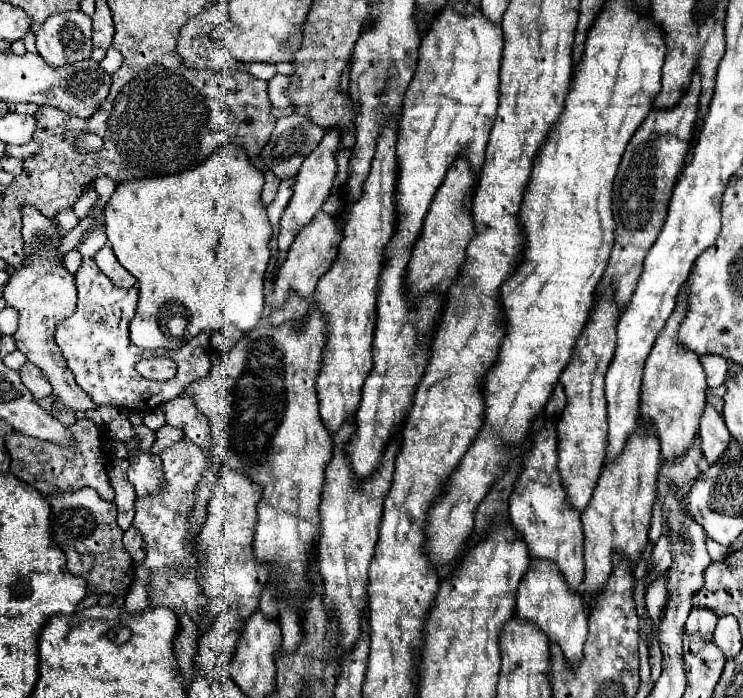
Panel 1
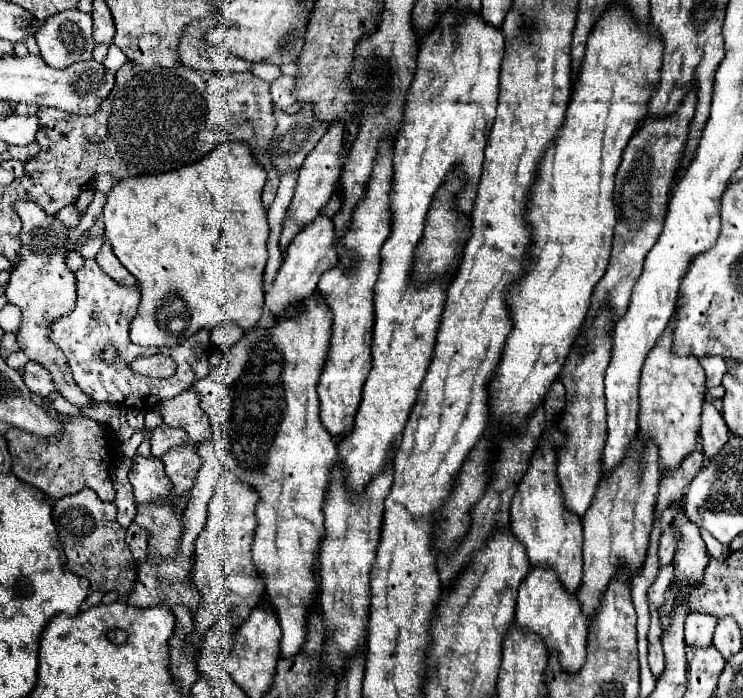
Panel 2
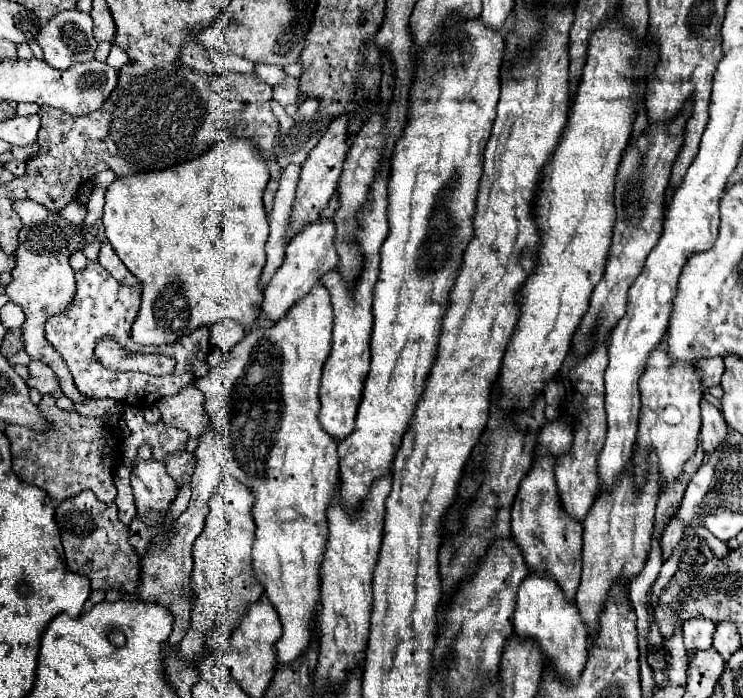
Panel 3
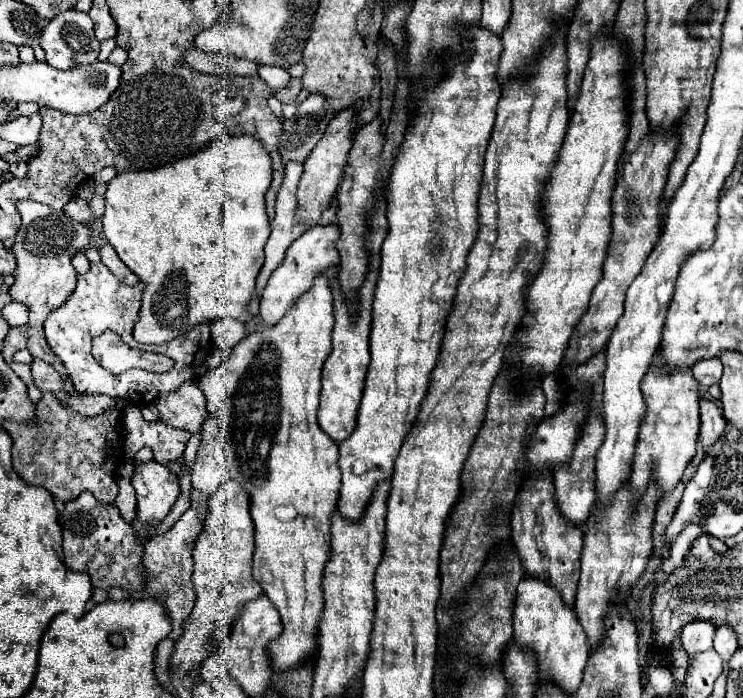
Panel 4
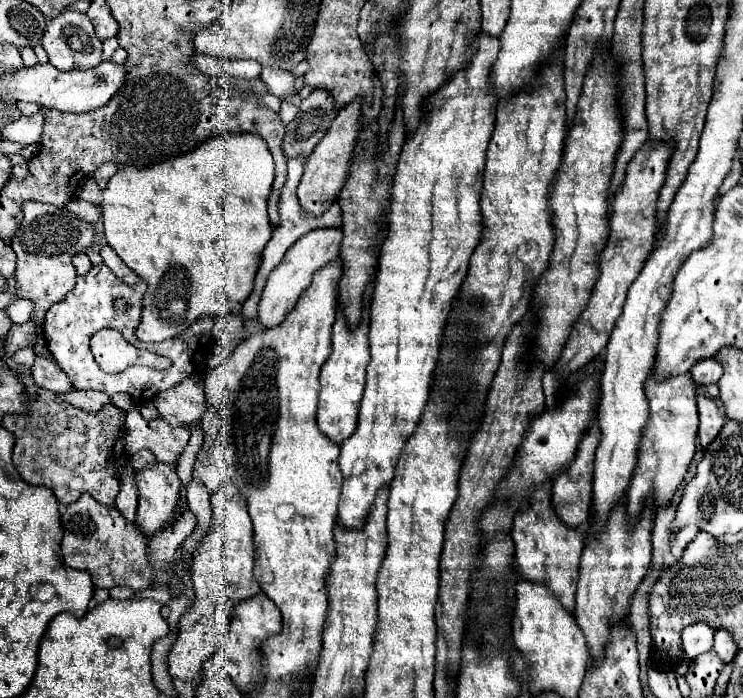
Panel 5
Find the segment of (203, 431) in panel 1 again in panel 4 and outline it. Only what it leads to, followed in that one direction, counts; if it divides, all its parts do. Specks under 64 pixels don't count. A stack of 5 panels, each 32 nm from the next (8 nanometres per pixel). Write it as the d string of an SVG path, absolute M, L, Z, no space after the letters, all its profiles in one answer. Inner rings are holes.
M196 380L186 382L176 390L176 394L164 394L156 400L156 408L160 410L160 420L168 426L188 430L196 434L202 430L202 424L208 416L204 394L198 390Z

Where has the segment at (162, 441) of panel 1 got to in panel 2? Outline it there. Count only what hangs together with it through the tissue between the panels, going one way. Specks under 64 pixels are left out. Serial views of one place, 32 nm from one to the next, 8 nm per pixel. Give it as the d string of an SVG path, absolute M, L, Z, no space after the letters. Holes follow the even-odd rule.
M162 424L154 430L150 430L148 434L150 434L150 442L152 442L152 456L156 456L156 458L162 458L162 454L166 450L170 450L172 446L189 440L189 437L184 434L184 430L170 428L168 424Z

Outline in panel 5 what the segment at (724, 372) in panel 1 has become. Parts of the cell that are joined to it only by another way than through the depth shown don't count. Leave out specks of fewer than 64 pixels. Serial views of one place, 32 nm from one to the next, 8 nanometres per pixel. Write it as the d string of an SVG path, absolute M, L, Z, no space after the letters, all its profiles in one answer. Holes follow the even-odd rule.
M714 358L700 360L700 362L696 362L696 366L692 366L690 374L696 380L696 384L700 384L700 386L716 384L720 380L720 376L722 376L722 364L718 360L714 360Z

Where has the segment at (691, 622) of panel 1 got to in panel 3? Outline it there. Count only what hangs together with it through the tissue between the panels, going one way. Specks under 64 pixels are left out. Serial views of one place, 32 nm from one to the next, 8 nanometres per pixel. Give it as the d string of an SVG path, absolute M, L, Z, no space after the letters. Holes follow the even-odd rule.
M692 616L684 622L684 644L688 650L708 650L712 646L716 624L704 616Z

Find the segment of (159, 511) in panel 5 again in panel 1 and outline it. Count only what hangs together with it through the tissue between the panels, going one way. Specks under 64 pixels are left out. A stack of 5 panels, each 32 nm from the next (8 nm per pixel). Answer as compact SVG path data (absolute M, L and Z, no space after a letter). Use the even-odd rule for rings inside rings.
M138 446L130 452L130 466L128 466L128 480L136 488L136 496L148 494L152 490L160 490L160 458L152 452L142 452Z

